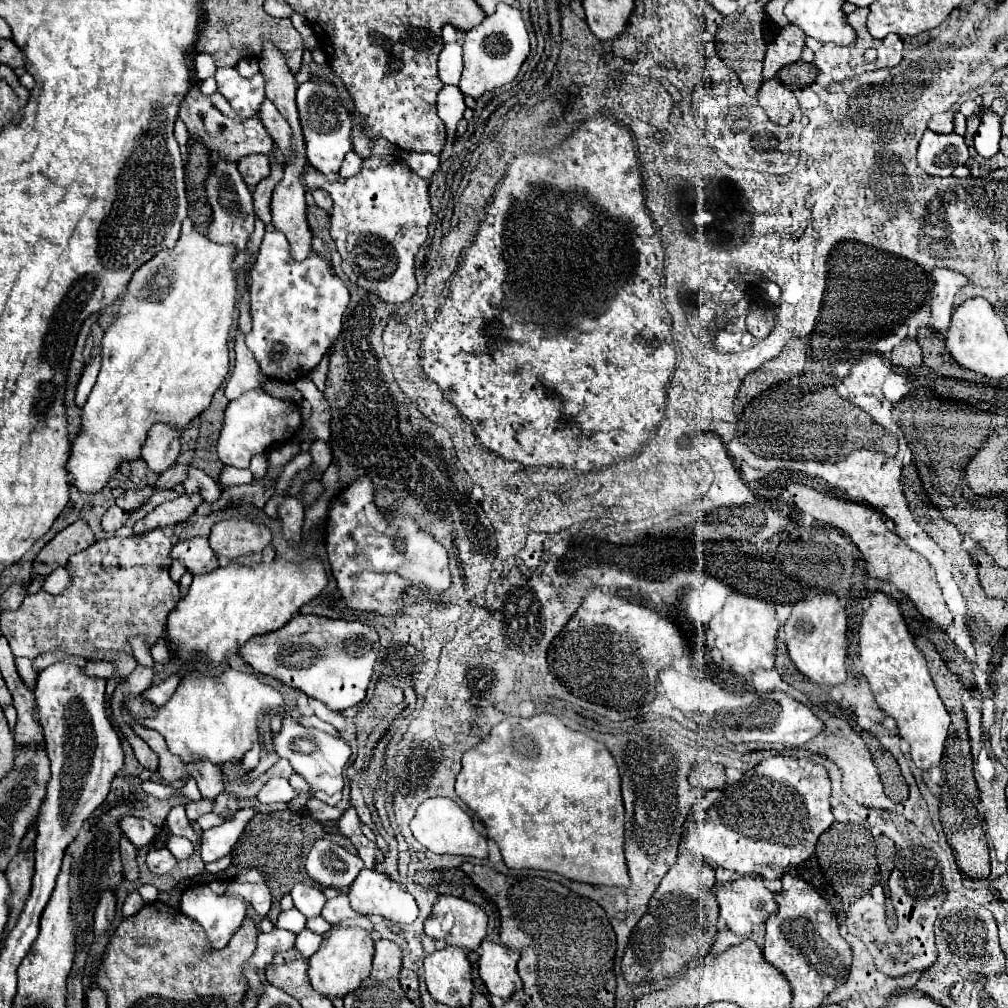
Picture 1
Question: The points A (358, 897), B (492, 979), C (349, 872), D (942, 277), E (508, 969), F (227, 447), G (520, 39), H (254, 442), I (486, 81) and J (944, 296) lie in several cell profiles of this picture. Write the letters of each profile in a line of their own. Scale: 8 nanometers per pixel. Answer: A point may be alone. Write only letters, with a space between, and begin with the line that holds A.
A
B E
C
D J
F H
G I

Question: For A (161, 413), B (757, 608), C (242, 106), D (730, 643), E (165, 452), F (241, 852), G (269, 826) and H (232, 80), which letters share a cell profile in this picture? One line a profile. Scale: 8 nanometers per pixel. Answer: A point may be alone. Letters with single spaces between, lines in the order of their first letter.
A
B D
C H
E
F G

